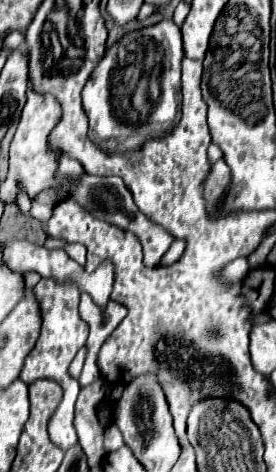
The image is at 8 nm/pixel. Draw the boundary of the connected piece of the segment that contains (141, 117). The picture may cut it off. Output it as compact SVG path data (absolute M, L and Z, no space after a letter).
M173 19L129 31L107 47L83 89L91 141L109 153L117 153L139 149L149 137L167 135L179 121L183 55L181 29Z

